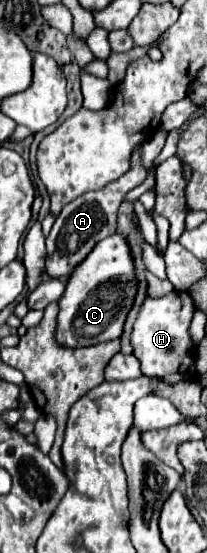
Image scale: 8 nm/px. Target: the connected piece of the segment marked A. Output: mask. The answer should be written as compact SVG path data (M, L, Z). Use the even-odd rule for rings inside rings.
M140 148L134 150L132 156L132 170L128 174L124 174L120 180L108 184L106 188L102 188L100 192L88 192L78 196L76 200L72 200L70 204L66 204L66 208L58 214L50 236L46 238L46 246L48 246L48 256L46 256L46 270L50 278L70 278L74 268L92 252L92 248L106 236L116 232L116 216L118 216L118 208L124 200L124 196L140 186L146 178L146 170L142 166L140 160Z

